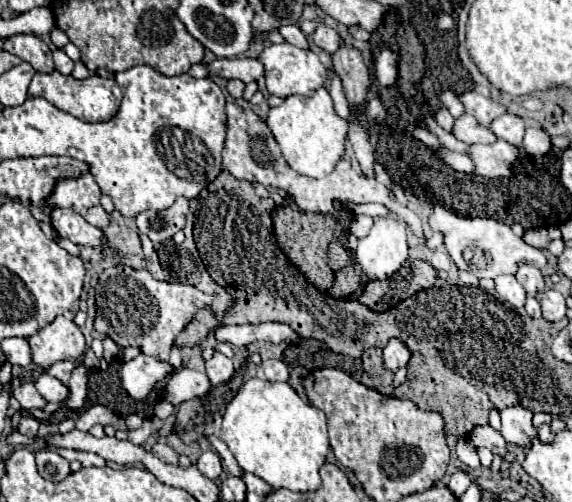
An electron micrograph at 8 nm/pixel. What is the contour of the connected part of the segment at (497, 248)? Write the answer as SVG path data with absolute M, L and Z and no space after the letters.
M432 204L432 214L428 218L428 224L434 232L440 232L444 238L444 246L450 254L450 258L456 262L458 270L466 270L476 274L478 278L496 278L500 274L516 274L516 266L520 262L532 264L536 268L542 268L546 264L546 258L540 250L528 246L522 238L518 238L510 226L494 220L494 218L464 218L458 216L438 204Z

